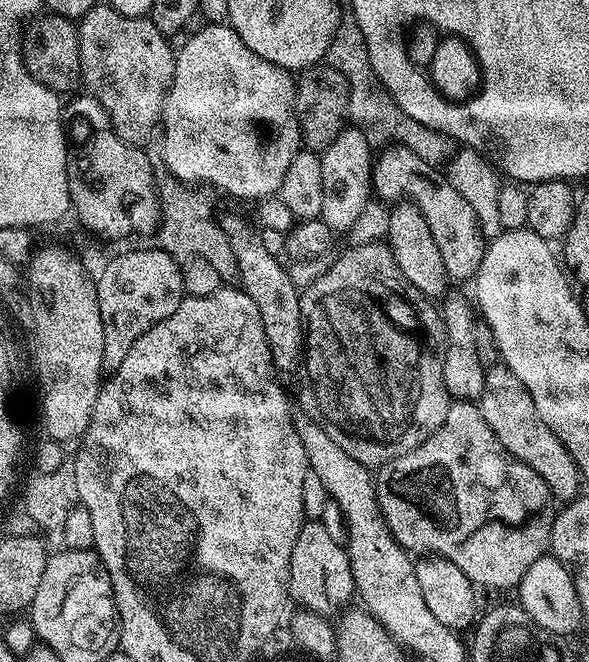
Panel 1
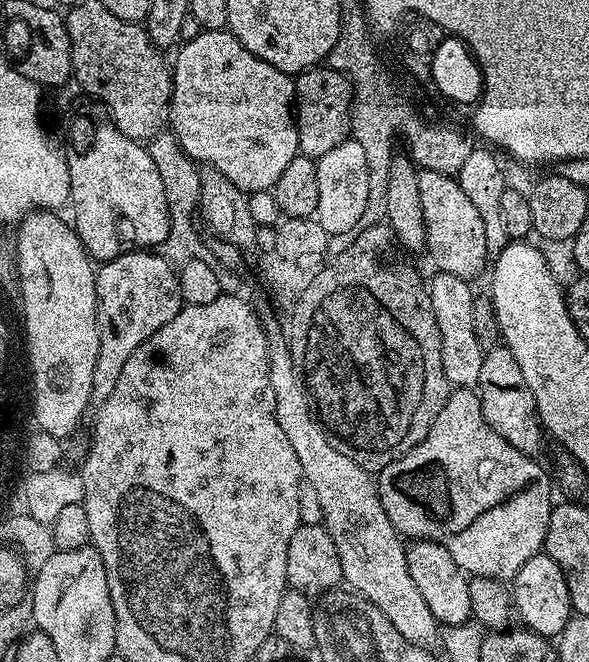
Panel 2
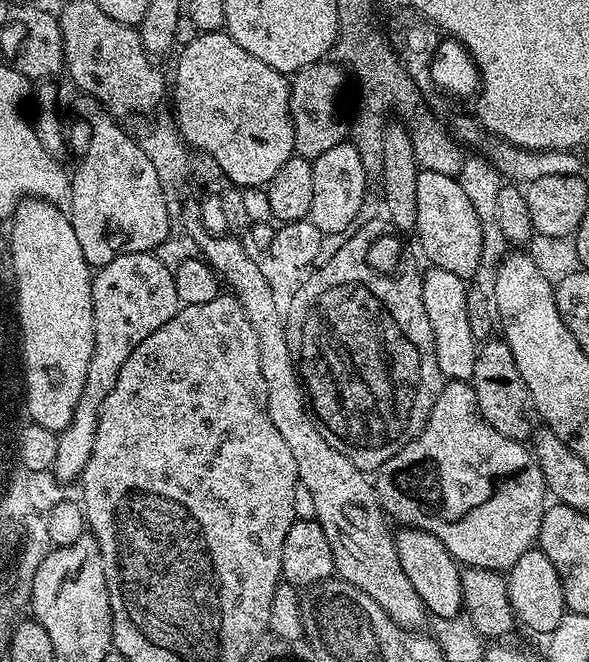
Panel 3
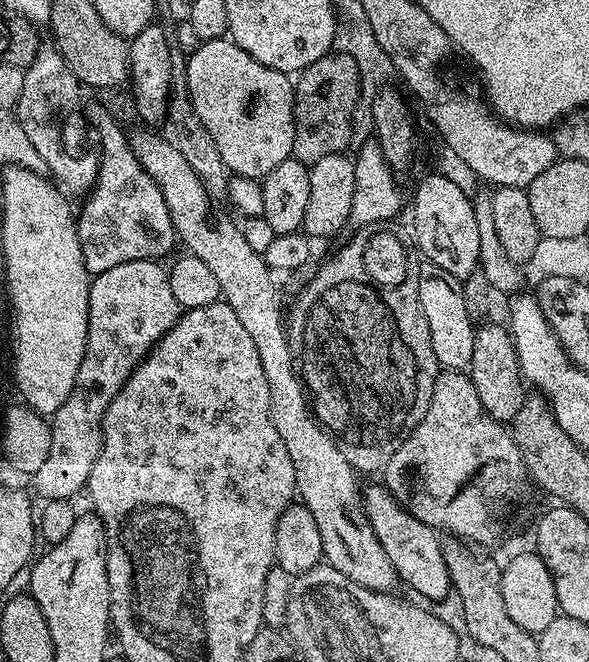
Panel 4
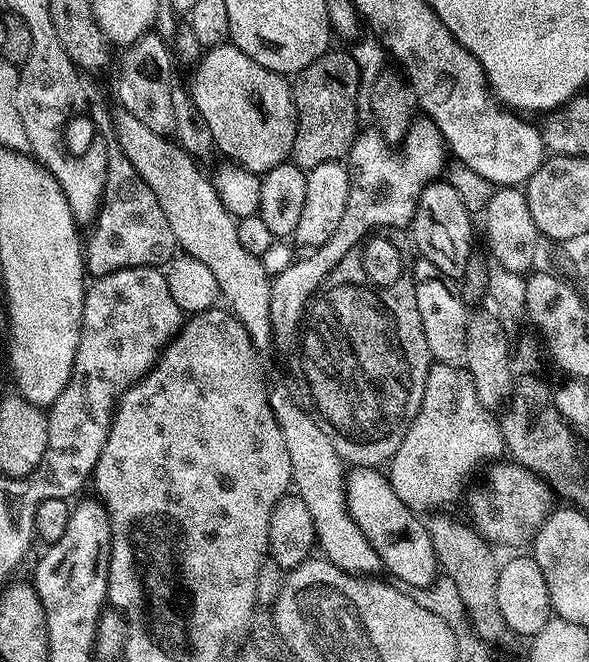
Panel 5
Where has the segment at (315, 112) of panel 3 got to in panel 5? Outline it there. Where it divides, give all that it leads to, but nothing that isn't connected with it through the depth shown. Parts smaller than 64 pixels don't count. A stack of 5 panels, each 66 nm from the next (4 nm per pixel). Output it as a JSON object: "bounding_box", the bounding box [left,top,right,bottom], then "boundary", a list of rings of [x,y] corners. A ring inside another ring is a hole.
{"bounding_box":[291,51,362,170],"boundary":[[[351,51],[323,52],[317,60],[310,62],[310,66],[295,73],[291,90],[296,104],[296,133],[291,163],[307,170],[322,166],[322,162],[343,161],[358,135],[356,99],[362,96],[358,62],[354,62]]]}

